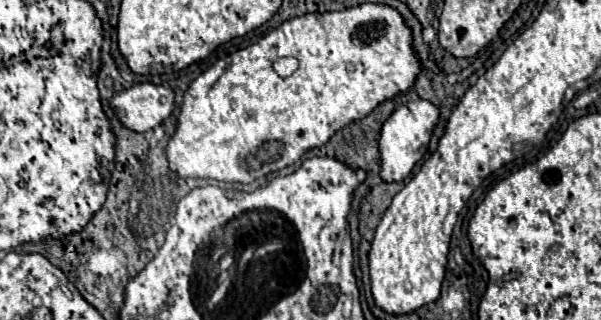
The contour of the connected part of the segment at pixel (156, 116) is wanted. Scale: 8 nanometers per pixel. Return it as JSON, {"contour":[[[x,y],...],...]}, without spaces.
{"contour":[[[136,84],[116,92],[110,108],[130,132],[148,132],[174,110],[174,92],[156,84]]]}

